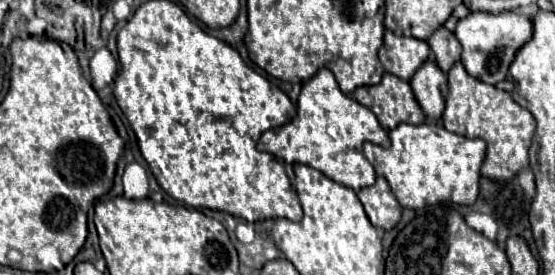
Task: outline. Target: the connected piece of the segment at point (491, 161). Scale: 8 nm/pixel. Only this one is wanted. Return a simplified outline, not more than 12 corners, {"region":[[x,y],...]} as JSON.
{"region":[[447,73],[441,122],[483,138],[481,174],[529,166],[535,118],[509,92]]}

